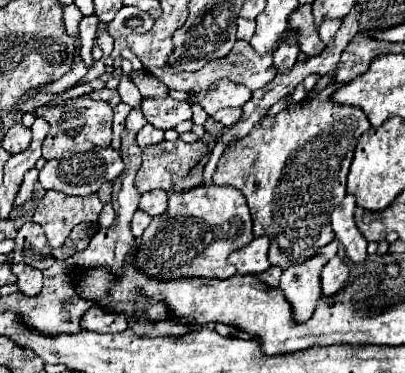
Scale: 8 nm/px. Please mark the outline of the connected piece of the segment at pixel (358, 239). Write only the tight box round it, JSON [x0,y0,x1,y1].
[331,194,367,264]

